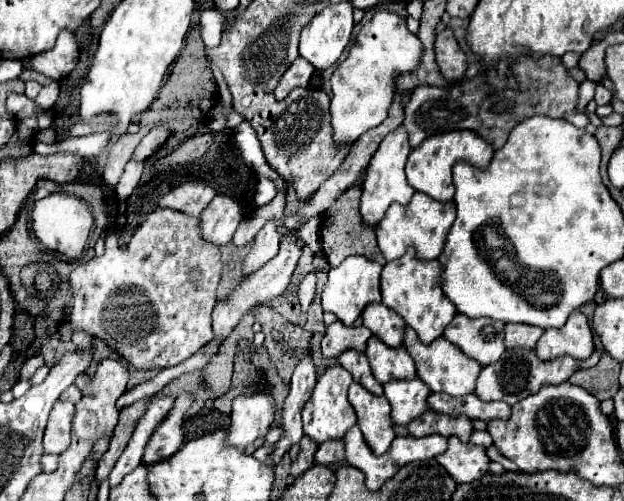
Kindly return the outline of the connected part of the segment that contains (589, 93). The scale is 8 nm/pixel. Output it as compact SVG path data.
M584 80L580 84L580 104L578 104L578 108L586 108L586 104L594 98L594 88L596 88L594 80Z

